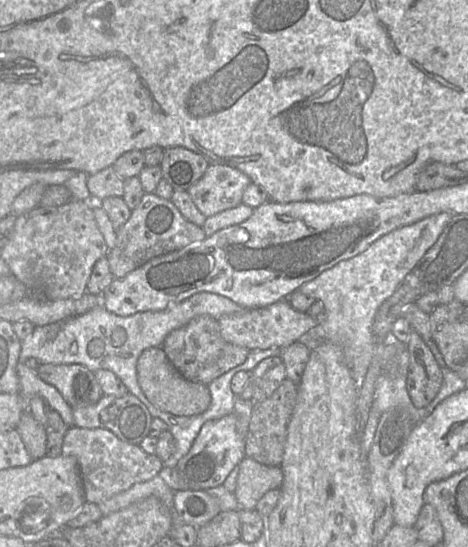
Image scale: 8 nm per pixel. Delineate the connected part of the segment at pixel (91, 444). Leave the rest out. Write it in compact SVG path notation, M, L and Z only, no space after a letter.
M69 427L63 436L61 454L76 458L85 500L95 504L152 479L163 467L163 462L155 454L143 451L139 445L123 442L111 431L102 428Z

